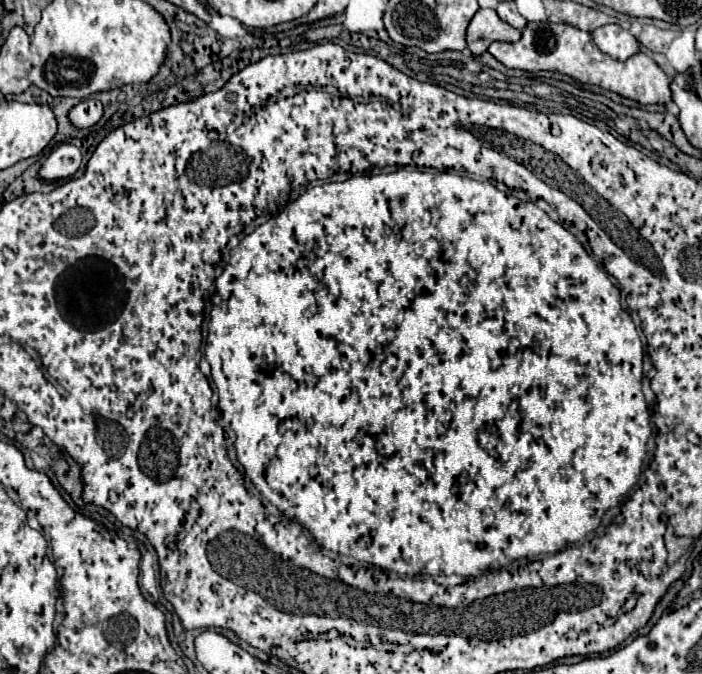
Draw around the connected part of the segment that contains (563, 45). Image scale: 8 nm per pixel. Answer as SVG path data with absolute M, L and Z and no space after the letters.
M544 21L544 23L528 23L522 29L522 39L516 43L492 43L488 47L488 51L506 67L512 69L522 69L522 71L558 71L564 75L570 75L572 79L580 81L580 83L590 83L590 85L598 85L602 89L614 91L622 97L634 99L642 105L650 105L650 103L658 103L664 105L666 101L672 99L670 95L670 79L666 77L666 73L644 53L636 53L632 55L632 59L628 61L614 61L612 57L600 53L600 49L594 45L590 33L568 25L568 23L552 23L552 21Z

